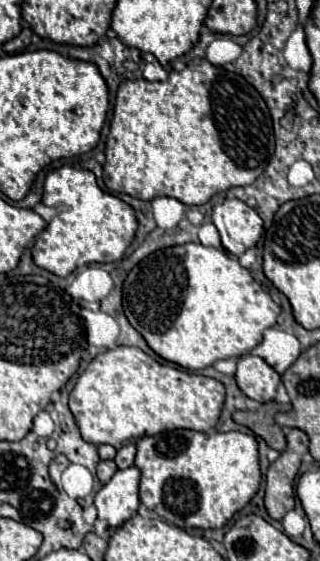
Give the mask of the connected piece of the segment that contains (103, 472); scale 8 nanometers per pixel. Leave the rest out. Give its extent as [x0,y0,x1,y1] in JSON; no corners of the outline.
[96,461,116,483]

